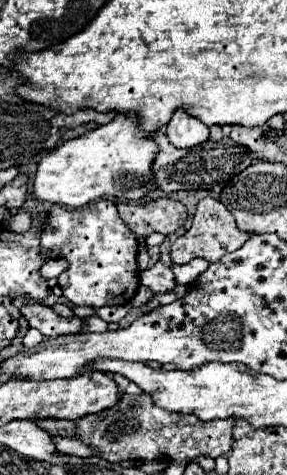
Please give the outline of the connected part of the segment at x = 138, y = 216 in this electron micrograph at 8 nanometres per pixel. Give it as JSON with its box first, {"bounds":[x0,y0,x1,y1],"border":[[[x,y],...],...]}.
{"bounds":[117,199,187,237],"border":[[[155,199],[147,203],[117,203],[123,223],[141,237],[147,237],[155,231],[173,233],[177,231],[187,217],[185,205],[173,199]]]}

